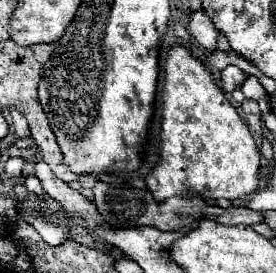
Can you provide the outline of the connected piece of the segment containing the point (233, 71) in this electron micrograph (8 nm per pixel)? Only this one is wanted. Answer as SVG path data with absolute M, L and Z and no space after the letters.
M226 66L222 70L222 88L224 88L224 92L234 92L236 88L240 88L244 84L246 78L248 78L248 74L244 70L240 70L238 66Z

